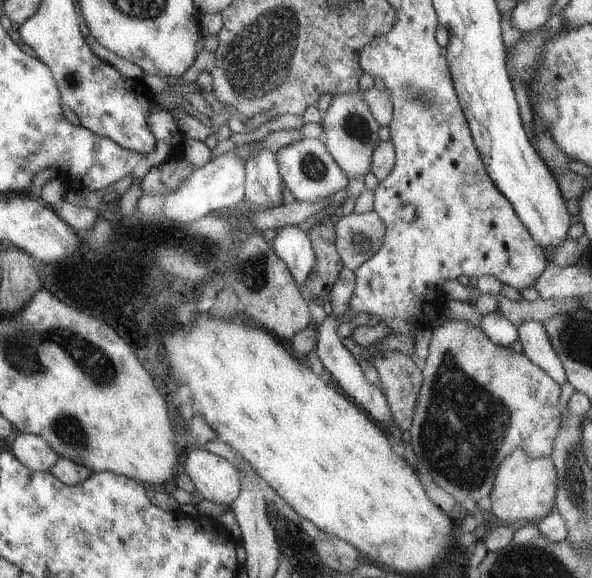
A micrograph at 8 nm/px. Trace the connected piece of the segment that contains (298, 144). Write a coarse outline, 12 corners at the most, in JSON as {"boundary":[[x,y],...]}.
{"boundary":[[320,138],[276,151],[286,188],[318,202],[348,186]]}

